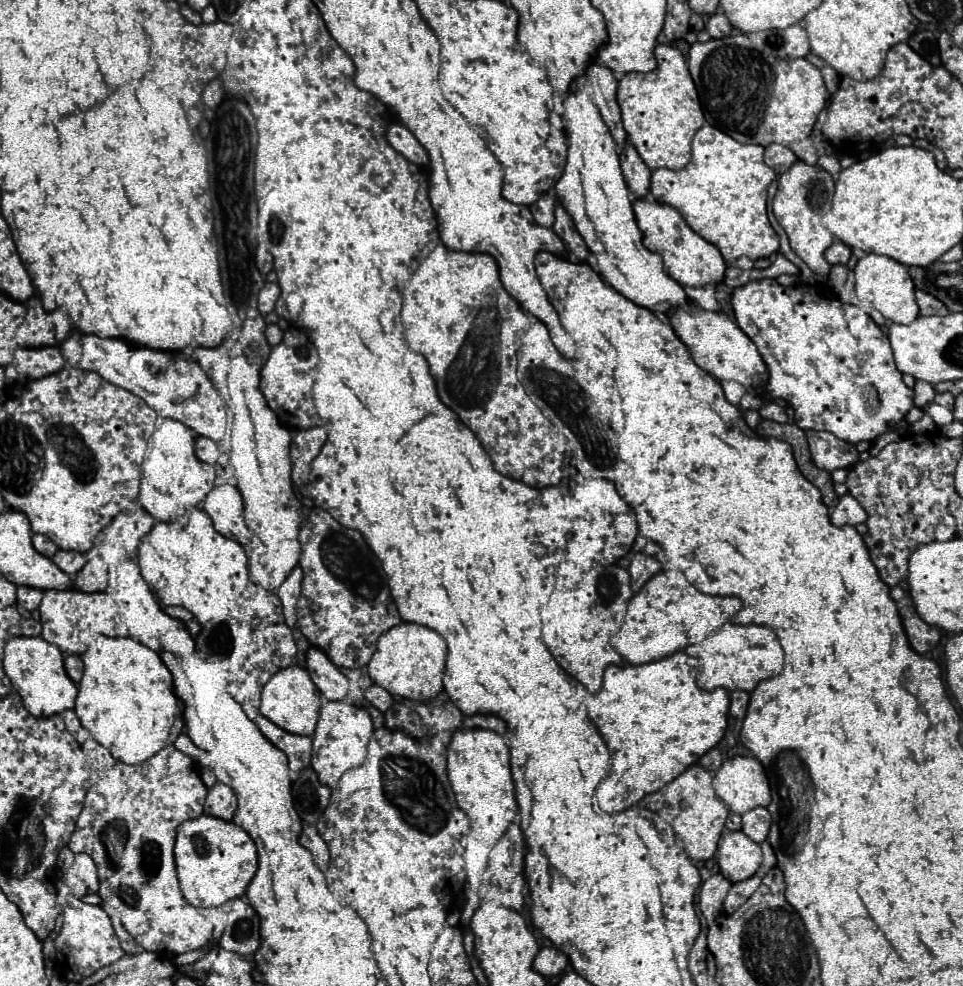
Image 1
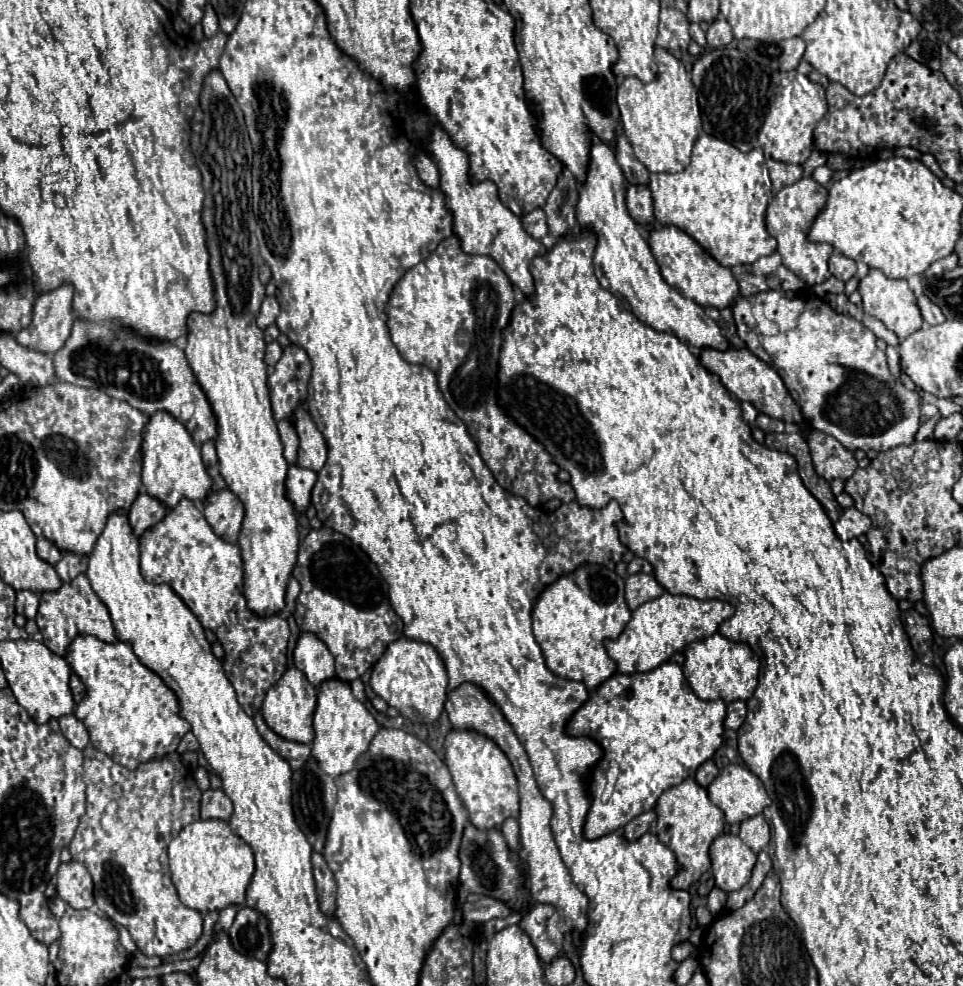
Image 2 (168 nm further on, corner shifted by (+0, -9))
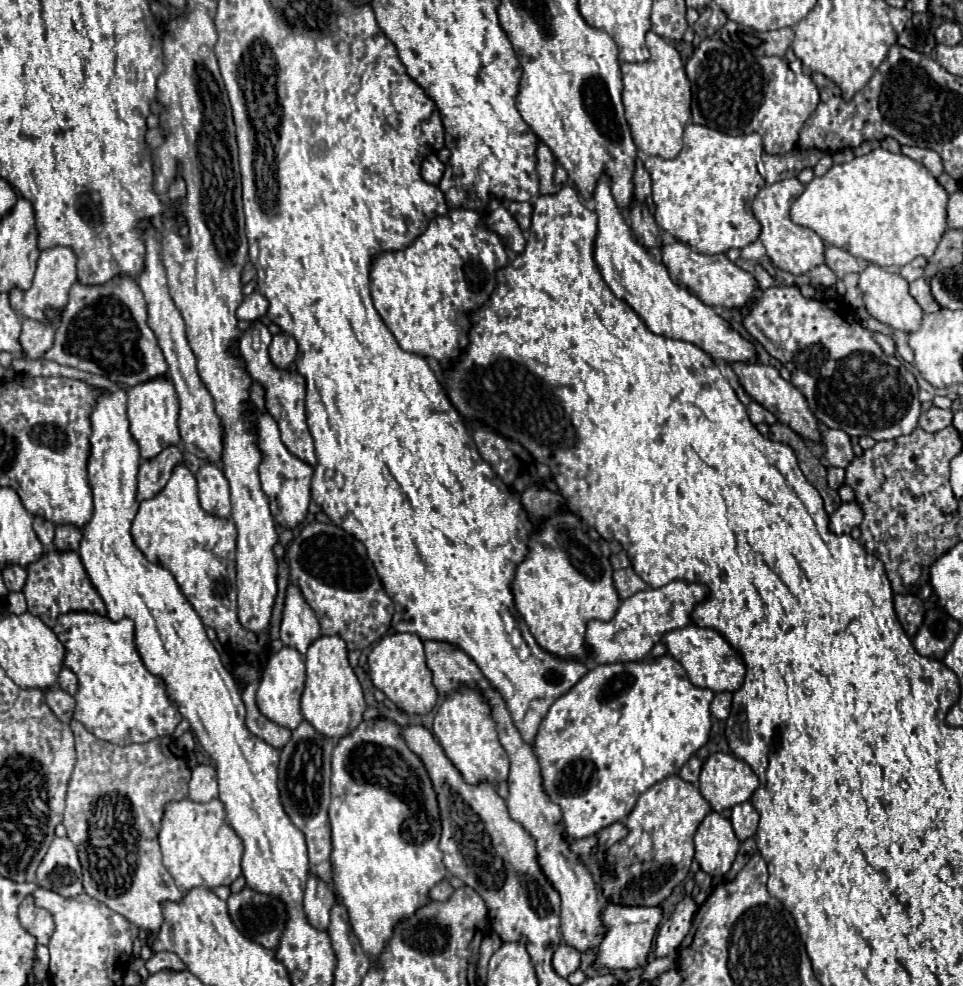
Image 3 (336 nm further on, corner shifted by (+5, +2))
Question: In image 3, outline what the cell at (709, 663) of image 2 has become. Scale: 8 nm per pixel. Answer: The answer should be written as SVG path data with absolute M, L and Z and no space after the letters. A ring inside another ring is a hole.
M688 624L684 628L664 634L662 644L666 646L668 654L684 666L690 682L698 688L708 688L712 692L736 692L744 682L746 668L740 654L716 630Z

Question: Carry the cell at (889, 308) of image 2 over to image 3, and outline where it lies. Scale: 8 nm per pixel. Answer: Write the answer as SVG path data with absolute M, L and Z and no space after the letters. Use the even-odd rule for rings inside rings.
M868 264L864 272L860 272L860 282L858 288L862 290L864 296L864 306L866 310L882 324L888 324L892 330L902 330L902 332L916 332L922 322L922 308L918 302L908 294L908 282L894 272L888 272L876 264Z

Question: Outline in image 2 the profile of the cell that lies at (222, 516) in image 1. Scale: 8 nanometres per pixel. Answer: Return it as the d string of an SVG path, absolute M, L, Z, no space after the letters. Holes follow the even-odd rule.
M229 489L211 493L207 497L207 503L203 505L203 515L215 535L229 543L237 543L245 509L243 503Z

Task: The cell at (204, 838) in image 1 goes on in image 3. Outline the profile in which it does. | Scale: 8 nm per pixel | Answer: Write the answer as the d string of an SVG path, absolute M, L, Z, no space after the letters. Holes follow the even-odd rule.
M190 798L172 800L164 806L164 816L158 834L164 866L172 874L176 886L188 892L194 886L230 886L240 876L240 860L242 860L242 844L236 832L226 822L224 804L214 798L210 802L194 802Z

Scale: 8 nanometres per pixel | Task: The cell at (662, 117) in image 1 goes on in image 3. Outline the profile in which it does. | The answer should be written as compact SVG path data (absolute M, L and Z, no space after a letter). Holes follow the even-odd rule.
M654 32L646 34L650 58L640 64L624 62L622 70L622 102L626 108L626 120L632 130L634 144L646 156L676 158L682 148L682 132L690 120L690 82L684 72L684 64L674 46Z

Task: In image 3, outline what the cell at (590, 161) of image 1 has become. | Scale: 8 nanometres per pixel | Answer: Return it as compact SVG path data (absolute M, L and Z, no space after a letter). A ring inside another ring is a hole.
M602 176L594 190L596 214L598 214L598 236L596 236L596 264L610 286L610 290L624 302L628 302L636 314L646 322L646 326L654 334L664 334L674 340L692 342L702 348L714 360L722 360L726 364L736 362L756 362L756 348L752 342L742 338L724 318L720 318L712 306L700 302L686 288L674 284L668 276L666 266L658 264L656 258L634 240L628 222L616 206L616 200L610 192L608 176Z

